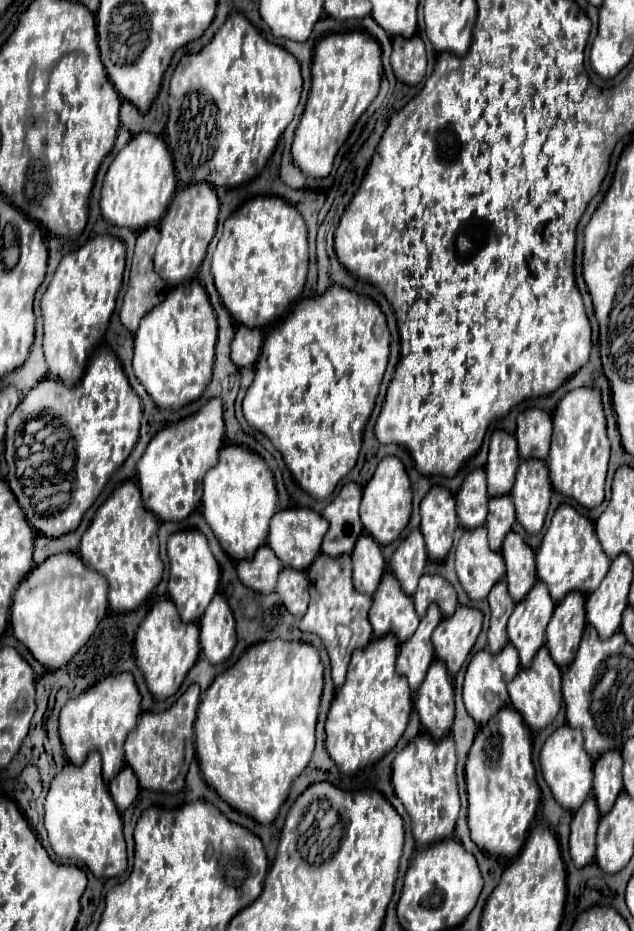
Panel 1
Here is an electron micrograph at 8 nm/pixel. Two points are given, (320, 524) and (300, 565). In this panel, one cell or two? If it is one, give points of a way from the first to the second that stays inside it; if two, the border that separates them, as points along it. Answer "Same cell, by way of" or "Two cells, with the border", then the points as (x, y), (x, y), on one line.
Same cell, by way of (309, 546)

